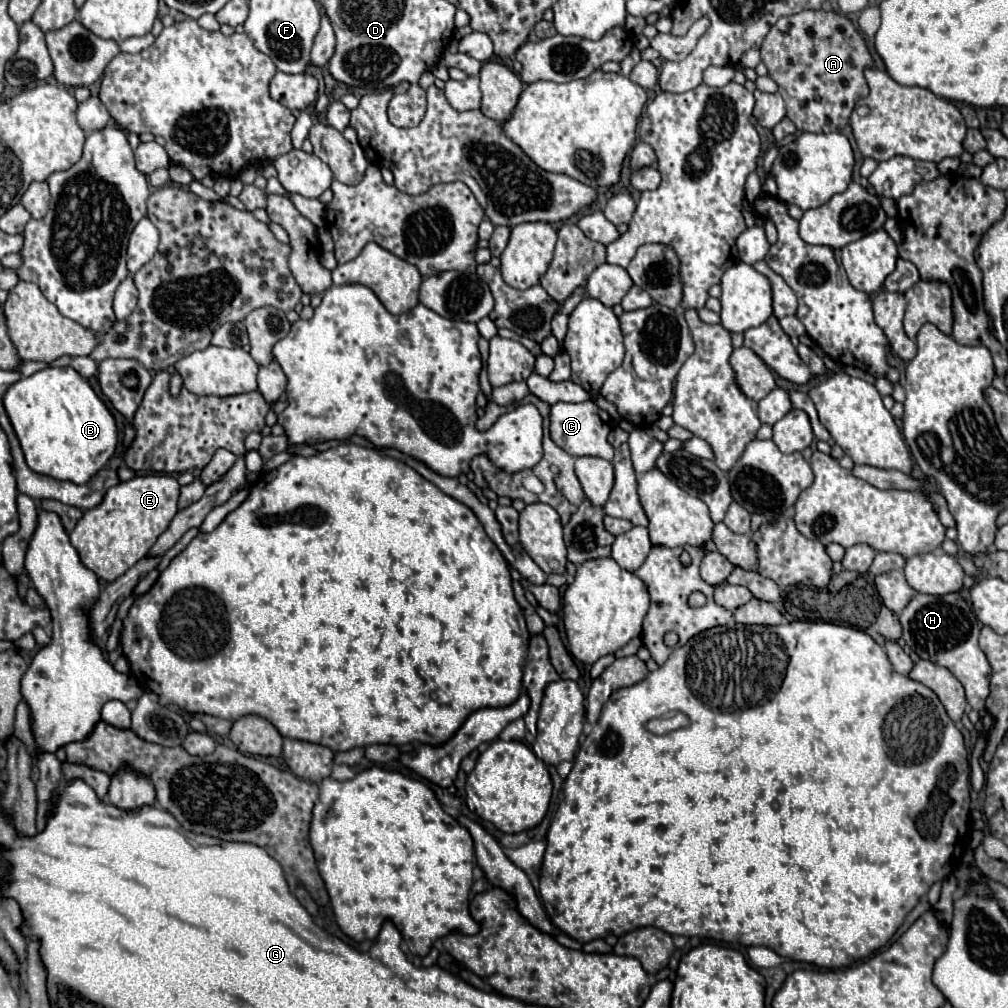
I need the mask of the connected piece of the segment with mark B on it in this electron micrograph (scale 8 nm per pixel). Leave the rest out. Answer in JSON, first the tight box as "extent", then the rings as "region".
{"extent":[2,367,118,485],"region":[[[46,367],[30,377],[22,377],[4,393],[2,403],[26,463],[36,473],[82,485],[116,451],[118,429],[112,413],[90,383],[72,367]]]}

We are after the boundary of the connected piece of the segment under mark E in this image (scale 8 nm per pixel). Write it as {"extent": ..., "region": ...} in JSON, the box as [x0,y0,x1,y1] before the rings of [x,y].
{"extent":[70,475,180,583],"region":[[[138,475],[112,487],[98,507],[84,511],[84,517],[70,533],[80,561],[106,583],[122,577],[138,559],[148,555],[156,539],[166,531],[178,511],[178,495],[180,483],[172,475]]]}

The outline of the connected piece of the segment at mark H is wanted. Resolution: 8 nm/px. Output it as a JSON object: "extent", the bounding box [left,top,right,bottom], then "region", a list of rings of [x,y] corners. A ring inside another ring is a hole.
{"extent":[900,593,990,715],"region":[[[916,593],[906,609],[900,613],[900,623],[904,627],[906,645],[920,657],[936,665],[946,667],[966,689],[966,699],[972,709],[986,715],[986,695],[990,693],[990,663],[984,651],[978,647],[978,635],[982,623],[976,619],[972,607],[958,595],[950,593],[944,597]]]}

